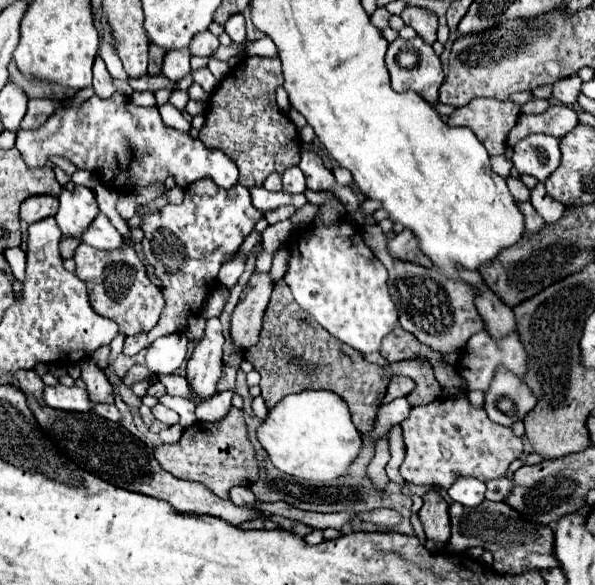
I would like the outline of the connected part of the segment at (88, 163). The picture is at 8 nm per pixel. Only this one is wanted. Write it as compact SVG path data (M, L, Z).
M114 94L108 100L92 96L82 104L68 104L70 98L62 102L66 106L58 108L46 126L40 128L42 140L48 144L16 144L30 168L46 166L50 156L62 156L76 168L110 178L112 190L122 194L142 186L162 184L168 176L174 176L180 188L188 188L194 180L206 176L222 188L232 188L238 182L238 168L222 150L206 148L188 132L164 126L156 106L140 108L122 94Z

